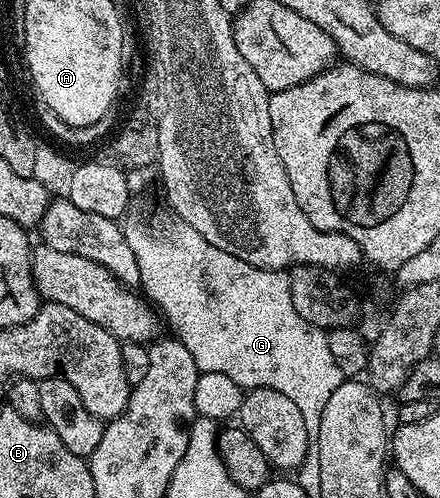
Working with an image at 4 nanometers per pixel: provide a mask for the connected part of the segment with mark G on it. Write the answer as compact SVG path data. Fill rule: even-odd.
M170 211L155 212L152 216L146 216L143 212L133 212L122 221L121 227L125 234L125 242L129 242L129 246L133 250L133 258L137 258L137 270L141 270L142 295L147 297L150 303L158 309L166 327L168 324L175 331L172 332L174 339L182 342L185 350L189 350L189 354L193 354L193 362L197 362L200 373L225 374L225 378L233 378L233 382L240 384L244 390L268 388L285 394L285 398L297 402L297 410L301 410L301 418L305 418L305 430L308 437L315 437L321 426L321 410L325 410L325 402L329 402L333 390L337 390L337 386L343 384L345 375L341 367L337 366L337 362L334 361L332 351L329 350L328 333L322 328L305 322L305 318L301 318L301 314L297 314L297 309L293 306L290 275L283 270L249 266L249 262L241 262L241 258L233 258L233 254L225 254L225 250L217 250L217 246L205 242L205 238L201 238L201 234L197 234L197 230L193 230L193 226L189 226Z

